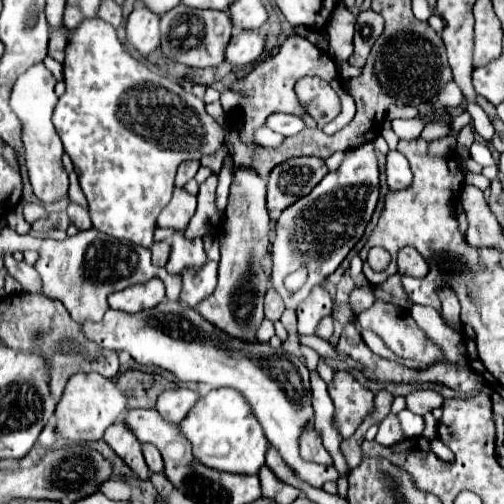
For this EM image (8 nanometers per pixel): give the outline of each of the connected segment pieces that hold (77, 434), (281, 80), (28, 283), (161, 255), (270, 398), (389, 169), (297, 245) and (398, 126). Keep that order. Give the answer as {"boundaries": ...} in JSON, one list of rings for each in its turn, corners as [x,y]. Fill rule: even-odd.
{"boundaries":[[[[77,373],[65,385],[63,397],[57,403],[55,433],[69,441],[99,441],[109,425],[113,425],[127,409],[127,397],[121,395],[112,379],[97,373]]],[[[291,35],[287,37],[279,51],[271,57],[271,59],[265,59],[261,61],[245,79],[237,81],[231,89],[237,89],[241,93],[245,93],[245,99],[241,101],[239,109],[235,111],[235,123],[239,127],[239,133],[241,133],[241,141],[243,143],[249,143],[249,145],[255,145],[253,141],[253,131],[257,127],[261,127],[265,123],[265,117],[275,113],[275,111],[281,111],[281,113],[291,113],[291,115],[297,115],[297,117],[307,117],[307,113],[303,111],[293,87],[295,83],[305,77],[305,75],[315,75],[315,77],[321,77],[321,79],[327,79],[327,83],[333,85],[333,89],[337,91],[339,99],[341,99],[341,113],[331,121],[327,123],[327,135],[333,135],[337,133],[339,129],[343,129],[355,115],[355,101],[351,95],[345,93],[343,89],[343,83],[341,83],[341,77],[339,77],[339,71],[337,71],[337,65],[335,61],[321,49],[313,47],[311,41],[307,41],[305,37],[299,37],[299,35]]],[[[7,255],[5,257],[5,267],[9,269],[9,275],[13,275],[21,283],[23,291],[27,291],[27,293],[41,293],[41,279],[39,279],[37,271],[31,265],[17,263],[11,255]]],[[[171,241],[153,243],[151,253],[153,253],[153,265],[165,267],[165,263],[167,263],[167,259],[169,259],[169,253],[171,253]]],[[[161,301],[157,307],[135,315],[109,309],[99,323],[85,321],[83,331],[99,347],[127,351],[137,363],[161,367],[173,373],[179,381],[207,383],[215,389],[237,389],[253,409],[269,443],[277,447],[285,463],[303,481],[313,487],[323,487],[325,481],[339,479],[335,467],[307,463],[299,457],[297,441],[303,427],[313,419],[313,409],[309,369],[297,355],[287,353],[281,347],[273,349],[269,343],[247,343],[229,337],[205,321],[195,309],[185,307],[179,301]]],[[[389,151],[387,153],[385,177],[387,177],[387,185],[389,185],[391,191],[405,189],[411,183],[413,175],[411,175],[409,163],[407,163],[407,159],[399,151]]],[[[365,143],[357,149],[351,149],[343,165],[337,171],[327,173],[309,195],[297,199],[297,203],[281,211],[275,223],[275,239],[271,243],[273,259],[271,283],[275,291],[283,297],[287,309],[297,309],[297,305],[309,295],[309,291],[321,285],[321,281],[327,279],[339,267],[339,263],[363,237],[363,231],[377,205],[377,197],[379,197],[377,159],[373,145]],[[299,267],[307,267],[309,281],[301,291],[289,293],[283,287],[283,279],[289,273],[297,271]]],[[[417,116],[411,121],[403,121],[403,119],[395,119],[391,121],[393,131],[397,133],[399,139],[417,139],[425,127],[425,123],[421,121],[421,117]]]]}

